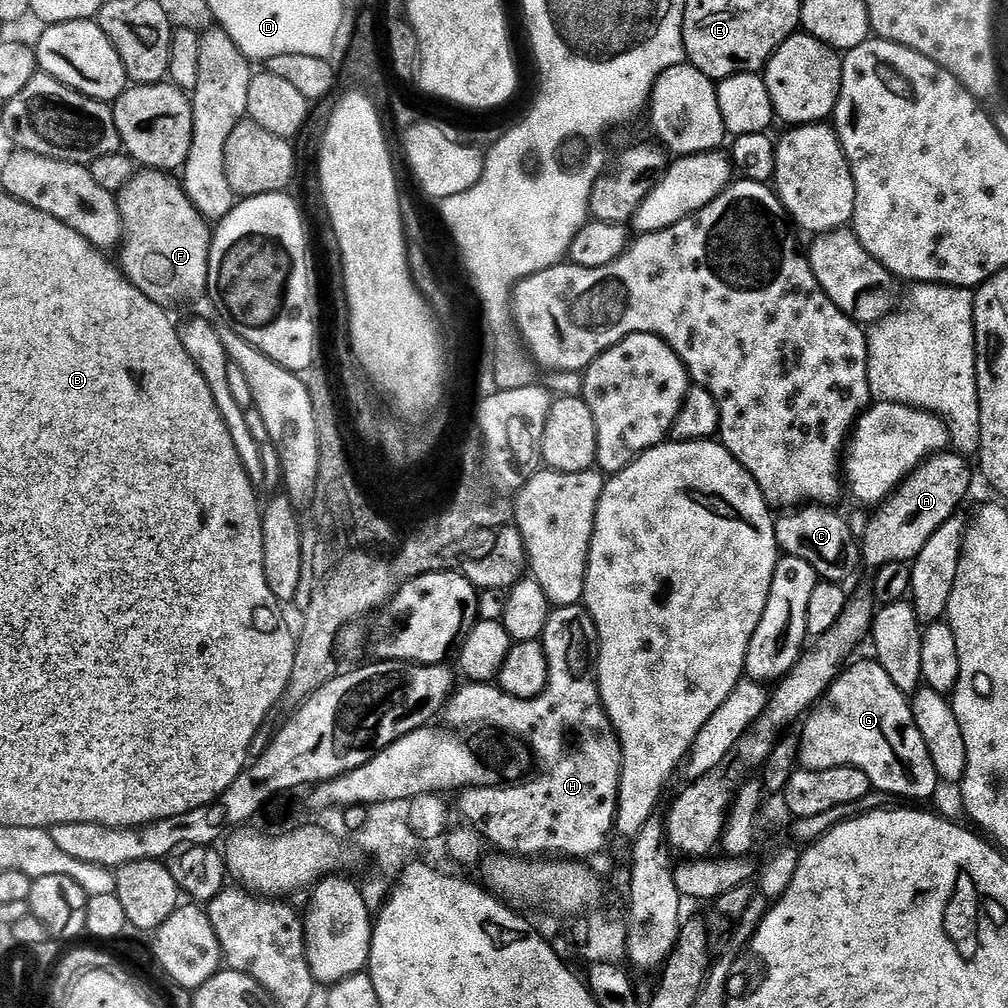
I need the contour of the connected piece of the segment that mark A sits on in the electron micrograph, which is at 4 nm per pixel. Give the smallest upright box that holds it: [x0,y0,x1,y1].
[862,450,972,570]

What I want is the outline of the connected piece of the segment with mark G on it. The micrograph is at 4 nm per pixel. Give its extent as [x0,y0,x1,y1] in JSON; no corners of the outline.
[798,658,942,802]

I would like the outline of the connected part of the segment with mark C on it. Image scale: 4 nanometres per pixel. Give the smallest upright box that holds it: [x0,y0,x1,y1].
[776,506,858,582]

